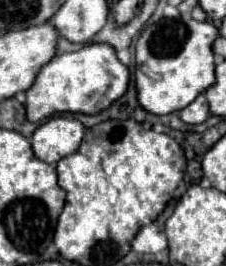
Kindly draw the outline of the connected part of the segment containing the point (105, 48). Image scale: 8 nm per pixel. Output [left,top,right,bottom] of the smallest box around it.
[25,44,129,122]

